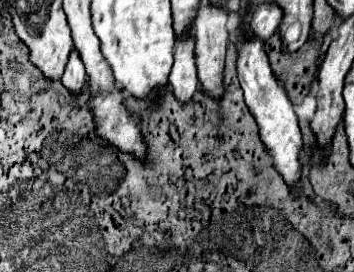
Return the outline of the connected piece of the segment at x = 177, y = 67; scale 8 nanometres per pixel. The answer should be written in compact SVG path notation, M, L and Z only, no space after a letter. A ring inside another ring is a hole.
M190 39L176 41L170 85L174 89L174 95L182 103L190 103L190 97L194 97L194 93L198 89L196 63L194 63L194 43Z

